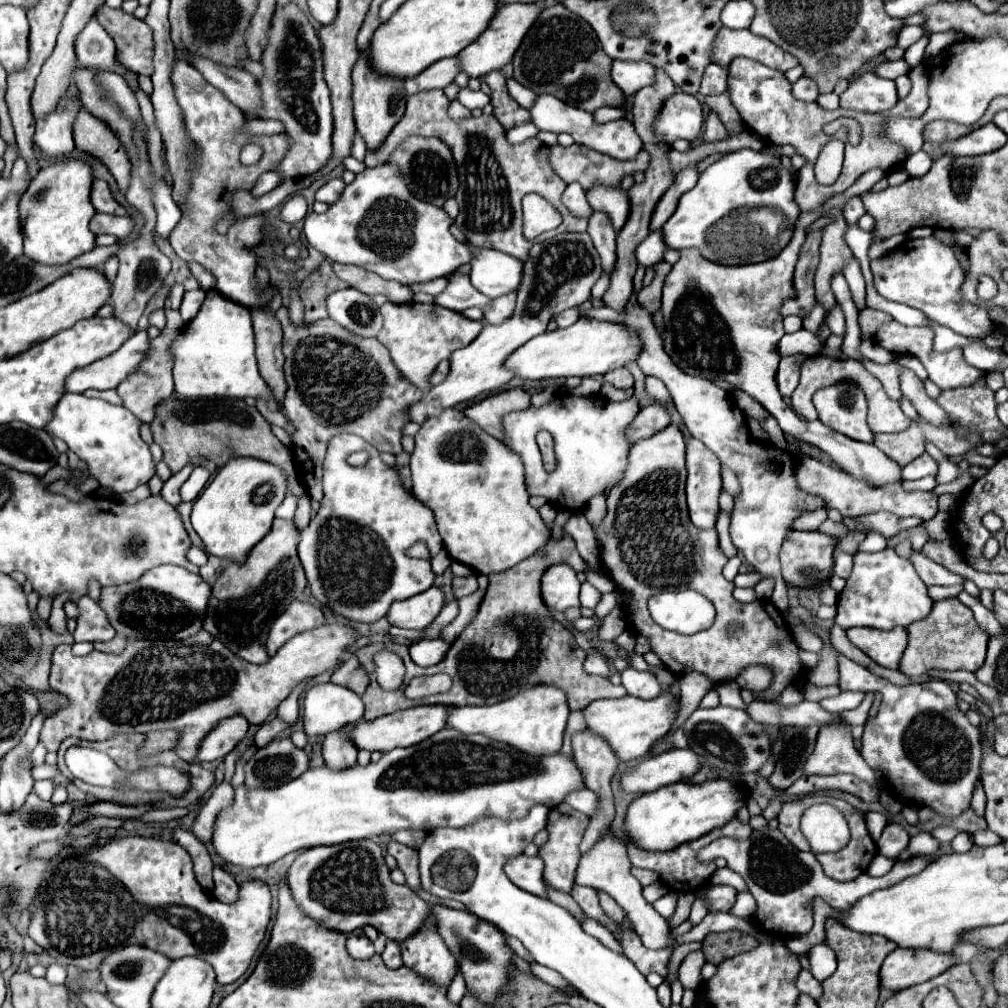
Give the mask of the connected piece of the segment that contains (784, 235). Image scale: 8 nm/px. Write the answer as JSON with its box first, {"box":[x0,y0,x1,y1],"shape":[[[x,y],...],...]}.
{"box":[662,149,800,265],"shape":[[[738,149],[702,171],[696,187],[682,195],[676,213],[662,227],[664,241],[670,249],[678,251],[696,247],[706,259],[722,265],[748,265],[768,261],[776,257],[794,235],[796,219],[800,217],[800,207],[794,201],[794,189],[794,173],[782,165],[780,157],[754,149]]]}

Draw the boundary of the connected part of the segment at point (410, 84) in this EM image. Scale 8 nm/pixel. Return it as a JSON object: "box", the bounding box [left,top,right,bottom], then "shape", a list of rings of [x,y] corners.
{"box":[406,57,460,95],"shape":[[[448,57],[440,59],[428,69],[424,69],[420,75],[408,77],[406,79],[406,95],[428,91],[428,89],[444,89],[454,81],[454,77],[460,73],[460,59],[458,57]]]}

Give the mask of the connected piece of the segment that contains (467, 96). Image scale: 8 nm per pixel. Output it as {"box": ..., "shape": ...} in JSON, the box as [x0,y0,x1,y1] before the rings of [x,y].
{"box":[456,87,490,109],"shape":[[[462,87],[456,97],[464,107],[472,109],[484,109],[490,103],[490,97],[484,91],[472,91],[470,87]]]}

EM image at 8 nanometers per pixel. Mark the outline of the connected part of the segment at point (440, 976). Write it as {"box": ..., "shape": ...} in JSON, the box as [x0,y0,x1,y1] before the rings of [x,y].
{"box":[400,919,458,985],"shape":[[[428,919],[420,931],[416,931],[400,945],[406,967],[412,967],[420,975],[426,975],[434,983],[450,985],[458,965],[444,939],[438,935],[434,919]]]}

